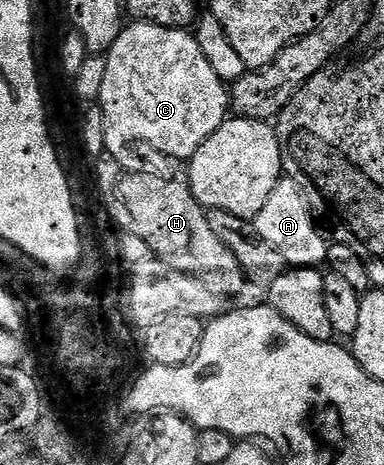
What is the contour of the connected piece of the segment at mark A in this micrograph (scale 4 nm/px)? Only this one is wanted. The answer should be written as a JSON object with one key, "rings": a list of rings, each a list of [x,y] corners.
{"rings":[[[288,179],[278,181],[275,191],[267,199],[267,207],[259,211],[255,219],[259,235],[283,255],[283,259],[293,267],[321,267],[329,256],[329,245],[326,238],[321,238],[317,225],[313,222],[313,213],[309,210],[309,201],[305,193]]]}

